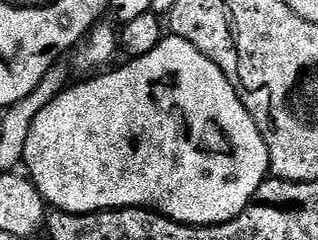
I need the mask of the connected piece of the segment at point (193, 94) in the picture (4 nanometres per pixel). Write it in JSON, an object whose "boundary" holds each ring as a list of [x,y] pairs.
{"boundary":[[[169,34],[162,38],[149,54],[130,59],[122,68],[116,68],[90,75],[82,79],[85,80],[82,84],[70,83],[53,101],[48,102],[39,114],[35,115],[30,134],[27,136],[23,168],[39,190],[41,197],[45,199],[46,205],[59,212],[108,212],[115,208],[144,206],[160,212],[170,220],[177,220],[180,224],[222,224],[234,220],[247,205],[252,204],[253,195],[270,175],[269,155],[259,126],[251,118],[239,94],[223,74],[221,65],[216,59],[206,56],[204,52],[191,46],[191,42]]]}

